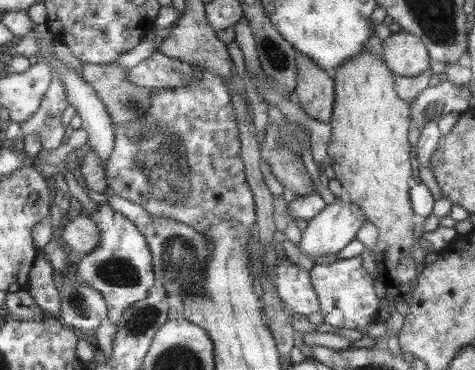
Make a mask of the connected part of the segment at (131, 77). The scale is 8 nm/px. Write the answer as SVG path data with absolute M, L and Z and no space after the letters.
M156 50L127 72L127 81L146 88L177 87L193 81L192 66Z

